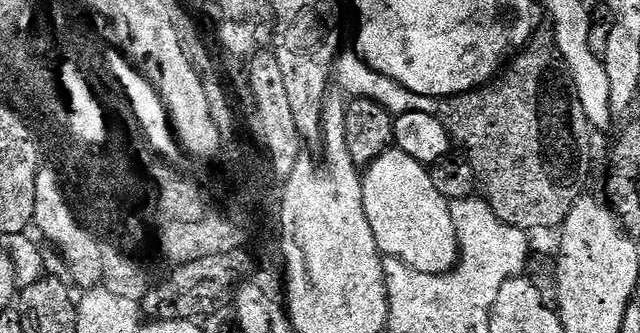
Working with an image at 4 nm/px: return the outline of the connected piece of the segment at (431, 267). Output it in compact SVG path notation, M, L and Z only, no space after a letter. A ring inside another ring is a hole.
M395 147L381 155L376 162L367 166L362 177L364 186L364 210L366 219L370 219L370 231L378 243L384 257L393 257L406 263L414 271L423 273L450 273L458 264L458 246L452 206L450 202L434 188L432 174L419 161Z

